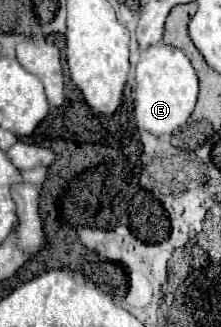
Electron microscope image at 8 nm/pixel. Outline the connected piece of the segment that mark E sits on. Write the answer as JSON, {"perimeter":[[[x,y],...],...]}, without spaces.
{"perimeter":[[[168,44],[146,48],[136,64],[136,82],[134,118],[140,130],[164,136],[186,124],[198,98],[198,76],[194,74],[194,66],[186,54],[182,54],[182,50]]]}

